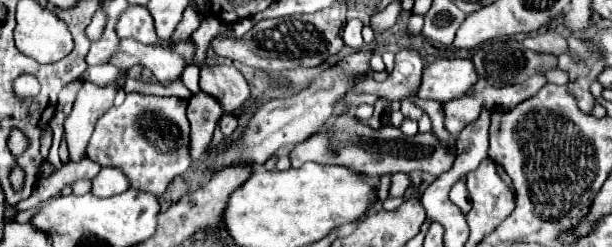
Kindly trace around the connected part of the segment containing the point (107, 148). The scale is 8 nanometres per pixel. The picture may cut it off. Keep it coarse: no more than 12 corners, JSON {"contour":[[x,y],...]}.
{"contour":[[127,95],[87,157],[153,195],[191,165],[179,97]]}

